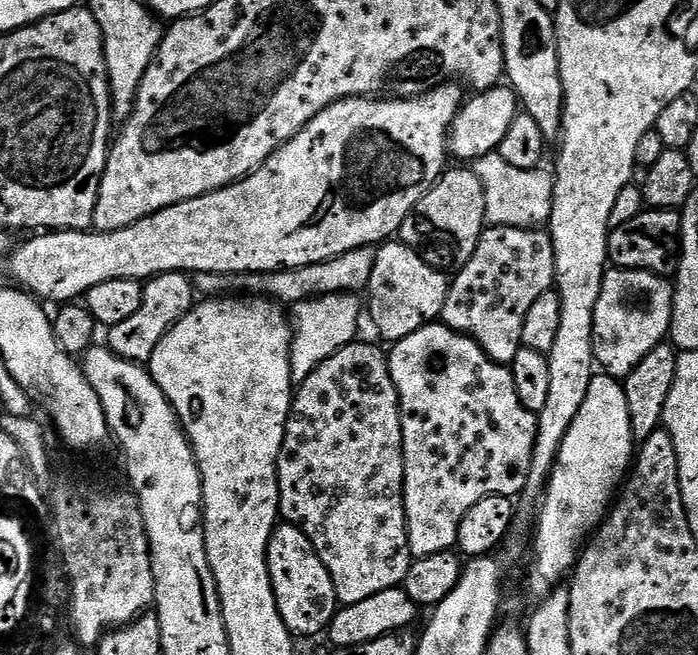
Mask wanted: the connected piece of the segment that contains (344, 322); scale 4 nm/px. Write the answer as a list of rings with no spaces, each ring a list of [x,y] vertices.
[[[373,245],[355,248],[344,255],[328,259],[324,263],[312,263],[296,269],[280,269],[276,272],[198,272],[191,277],[191,282],[195,293],[202,298],[216,298],[221,294],[232,294],[234,290],[246,290],[248,294],[271,298],[283,305],[296,303],[289,309],[289,324],[292,327],[291,338],[291,378],[295,385],[299,385],[314,372],[314,370],[346,345],[353,343],[357,339],[358,326],[364,314],[363,301],[354,295],[346,292],[354,290],[363,291],[373,273],[374,262],[376,261],[376,248]]]

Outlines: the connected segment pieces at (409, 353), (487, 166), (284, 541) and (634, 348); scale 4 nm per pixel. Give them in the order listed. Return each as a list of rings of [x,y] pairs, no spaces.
[[[443,322],[414,330],[391,348],[387,358],[400,399],[408,545],[413,557],[419,558],[456,548],[458,526],[474,502],[494,495],[519,497],[530,474],[538,416],[522,406],[518,390],[514,390],[511,367],[495,364],[471,336],[447,328]]]
[[[499,151],[486,154],[474,162],[476,176],[482,182],[486,194],[486,221],[492,226],[514,226],[515,228],[534,228],[547,225],[552,213],[554,198],[554,179],[551,171],[544,172],[543,167],[534,170],[518,170],[510,166]]]
[[[287,522],[277,523],[268,543],[268,573],[282,622],[288,631],[300,636],[316,636],[327,629],[338,607],[334,582],[310,538],[301,528]]]
[[[609,267],[604,274],[602,294],[598,294],[598,302],[594,310],[594,338],[592,339],[592,355],[595,363],[600,364],[605,373],[623,378],[654,350],[654,346],[665,343],[672,326],[672,293],[673,285],[665,277],[656,276],[653,272],[630,270],[629,268]]]

